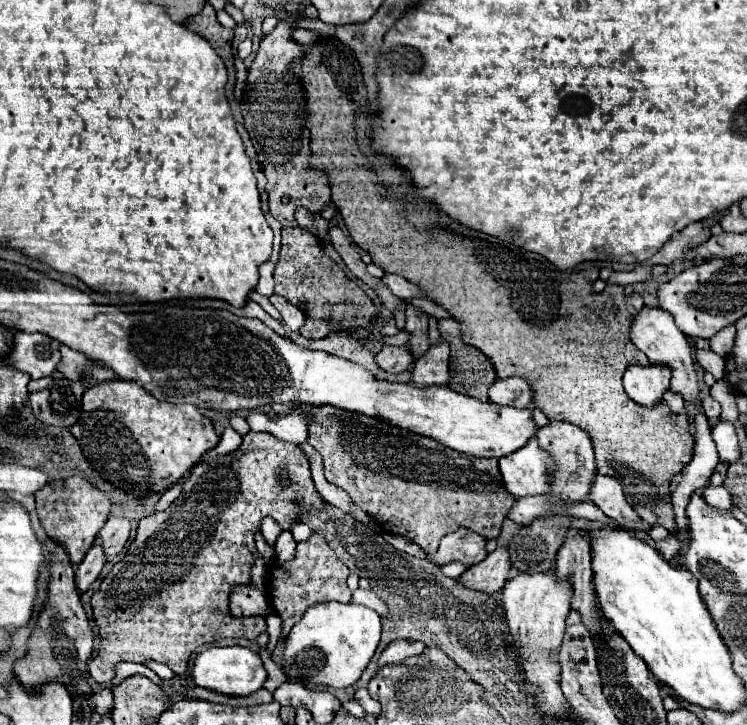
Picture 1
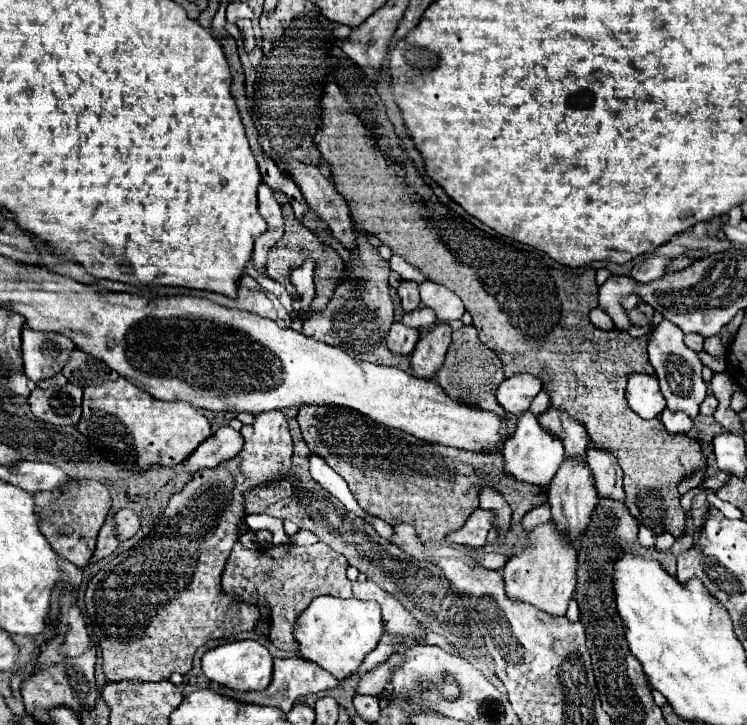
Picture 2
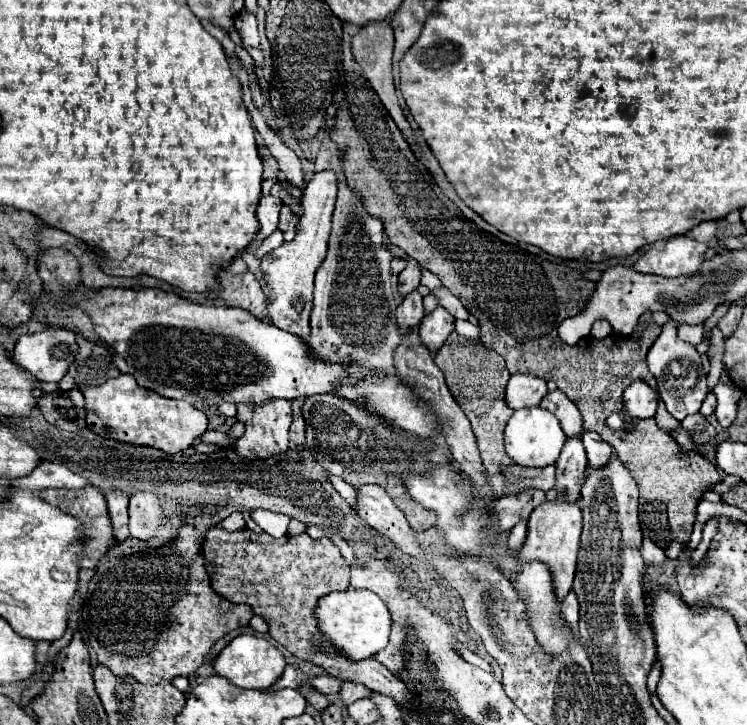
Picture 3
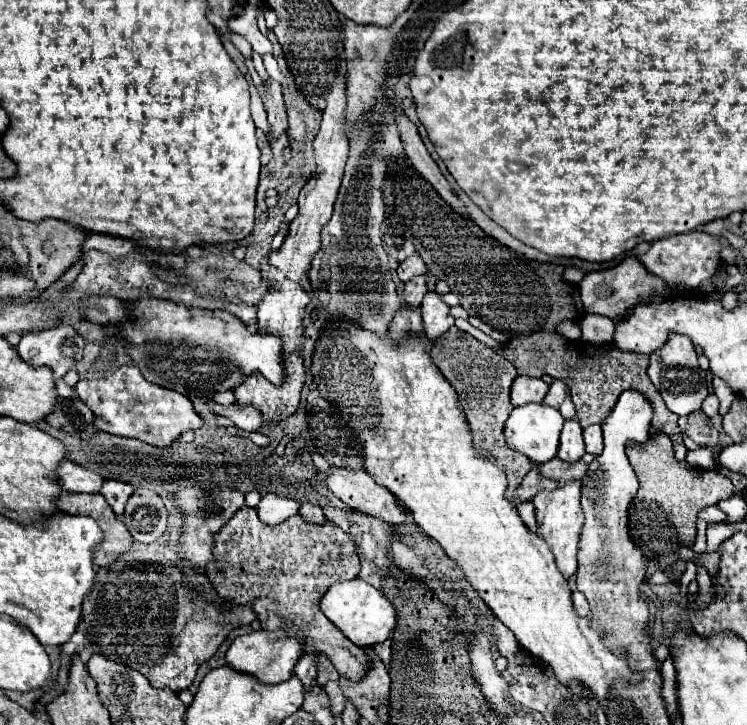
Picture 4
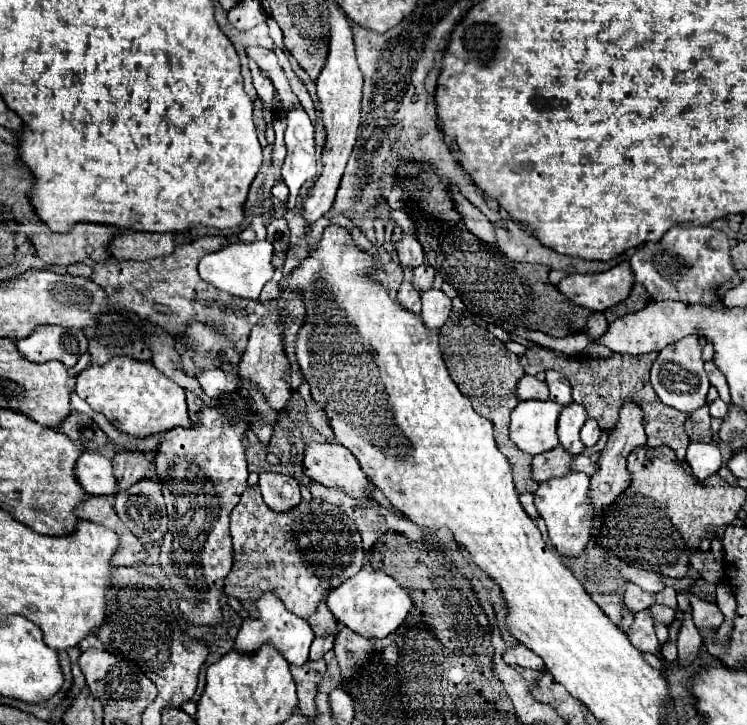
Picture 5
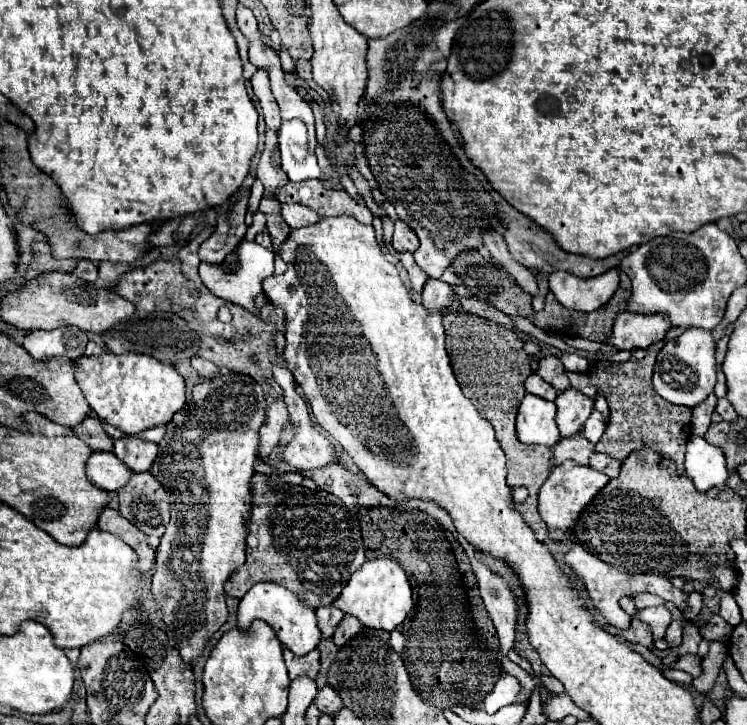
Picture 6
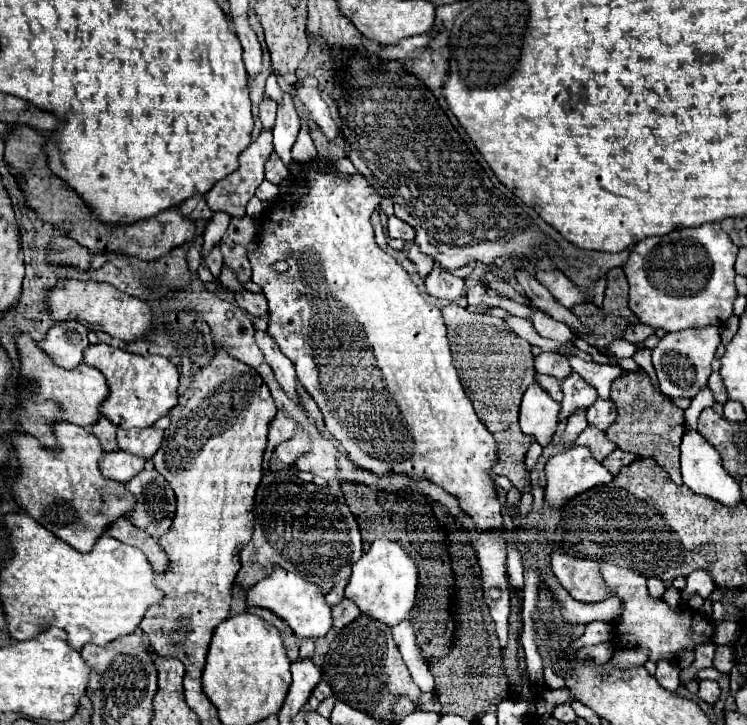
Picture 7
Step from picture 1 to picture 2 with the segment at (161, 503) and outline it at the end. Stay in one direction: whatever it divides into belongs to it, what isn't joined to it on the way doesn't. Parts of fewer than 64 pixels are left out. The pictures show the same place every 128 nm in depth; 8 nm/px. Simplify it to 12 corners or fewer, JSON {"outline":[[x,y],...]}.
{"outline":[[222,426],[186,460],[186,474],[214,468],[242,450],[242,434]]}

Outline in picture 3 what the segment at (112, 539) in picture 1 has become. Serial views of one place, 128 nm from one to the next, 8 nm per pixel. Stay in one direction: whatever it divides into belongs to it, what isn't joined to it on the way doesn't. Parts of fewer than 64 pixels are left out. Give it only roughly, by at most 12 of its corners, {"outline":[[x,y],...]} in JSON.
{"outline":[[150,492],[130,498],[130,536],[148,540],[164,520]]}

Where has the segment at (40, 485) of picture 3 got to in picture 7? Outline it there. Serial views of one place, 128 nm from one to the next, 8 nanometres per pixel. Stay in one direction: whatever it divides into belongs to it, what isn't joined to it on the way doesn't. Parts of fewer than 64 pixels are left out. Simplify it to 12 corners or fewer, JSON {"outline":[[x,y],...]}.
{"outline":[[108,452],[100,458],[104,476],[126,484],[144,458],[130,452]]}

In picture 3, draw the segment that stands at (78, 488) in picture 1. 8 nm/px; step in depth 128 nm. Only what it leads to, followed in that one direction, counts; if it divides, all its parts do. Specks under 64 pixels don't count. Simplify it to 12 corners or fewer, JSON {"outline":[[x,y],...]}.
{"outline":[[40,490],[38,496],[84,526],[84,560],[94,568],[112,546],[104,494]]}

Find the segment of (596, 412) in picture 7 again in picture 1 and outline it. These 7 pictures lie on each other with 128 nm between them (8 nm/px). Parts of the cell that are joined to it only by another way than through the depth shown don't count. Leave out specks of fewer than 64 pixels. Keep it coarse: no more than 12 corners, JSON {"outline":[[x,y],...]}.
{"outline":[[598,474],[588,498],[618,526],[648,536],[616,478]]}

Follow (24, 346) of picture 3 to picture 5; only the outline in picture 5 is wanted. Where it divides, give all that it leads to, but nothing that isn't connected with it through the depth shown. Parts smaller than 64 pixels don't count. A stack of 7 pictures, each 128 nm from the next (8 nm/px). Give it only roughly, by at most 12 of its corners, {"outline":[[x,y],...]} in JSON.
{"outline":[[40,326],[16,342],[32,362],[72,368],[86,354],[76,328]]}

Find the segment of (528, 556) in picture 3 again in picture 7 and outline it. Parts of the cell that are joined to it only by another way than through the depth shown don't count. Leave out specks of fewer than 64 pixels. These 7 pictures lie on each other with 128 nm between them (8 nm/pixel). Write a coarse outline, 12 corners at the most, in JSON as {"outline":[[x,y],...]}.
{"outline":[[574,446],[546,462],[546,504],[574,496],[614,476]]}

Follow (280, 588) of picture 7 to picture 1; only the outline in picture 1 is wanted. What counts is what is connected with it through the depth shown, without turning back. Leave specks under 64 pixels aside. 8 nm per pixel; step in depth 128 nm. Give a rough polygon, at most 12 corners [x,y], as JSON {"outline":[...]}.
{"outline":[[242,646],[196,656],[196,686],[224,696],[262,688],[260,656]]}

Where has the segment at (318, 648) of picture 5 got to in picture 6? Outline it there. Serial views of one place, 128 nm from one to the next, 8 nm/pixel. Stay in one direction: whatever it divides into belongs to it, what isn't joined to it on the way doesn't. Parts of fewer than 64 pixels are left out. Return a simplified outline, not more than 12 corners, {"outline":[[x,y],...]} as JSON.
{"outline":[[330,604],[316,612],[322,640],[332,638],[344,612]]}

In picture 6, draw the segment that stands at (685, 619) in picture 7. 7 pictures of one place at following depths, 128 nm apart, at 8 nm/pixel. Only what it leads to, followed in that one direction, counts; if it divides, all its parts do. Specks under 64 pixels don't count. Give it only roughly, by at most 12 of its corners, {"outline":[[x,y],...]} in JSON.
{"outline":[[666,606],[644,608],[636,616],[652,628],[654,640],[664,638],[670,624]]}

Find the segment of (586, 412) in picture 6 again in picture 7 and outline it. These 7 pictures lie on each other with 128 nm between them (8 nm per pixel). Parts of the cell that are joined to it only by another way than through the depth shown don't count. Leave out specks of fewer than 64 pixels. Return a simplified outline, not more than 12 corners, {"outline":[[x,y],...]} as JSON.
{"outline":[[576,372],[562,380],[564,400],[558,414],[566,420],[576,410],[588,410],[596,390]]}

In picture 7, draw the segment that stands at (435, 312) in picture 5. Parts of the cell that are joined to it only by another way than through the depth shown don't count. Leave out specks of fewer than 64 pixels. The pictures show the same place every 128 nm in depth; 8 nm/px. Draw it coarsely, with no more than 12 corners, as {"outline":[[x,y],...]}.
{"outline":[[434,266],[424,280],[434,298],[456,302],[464,280]]}

